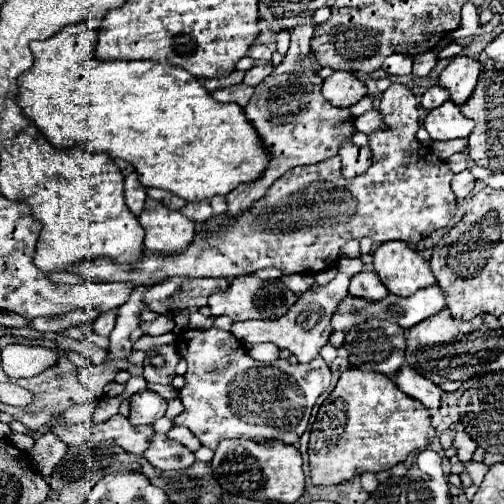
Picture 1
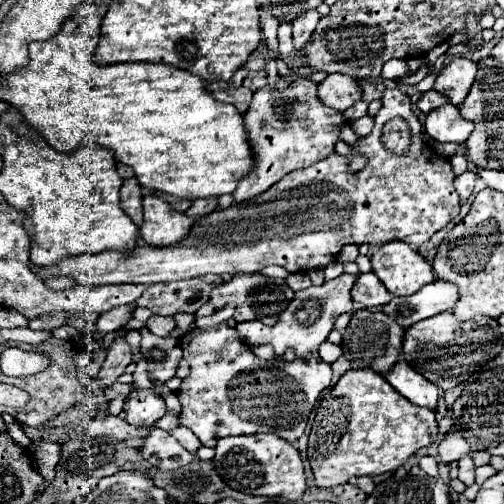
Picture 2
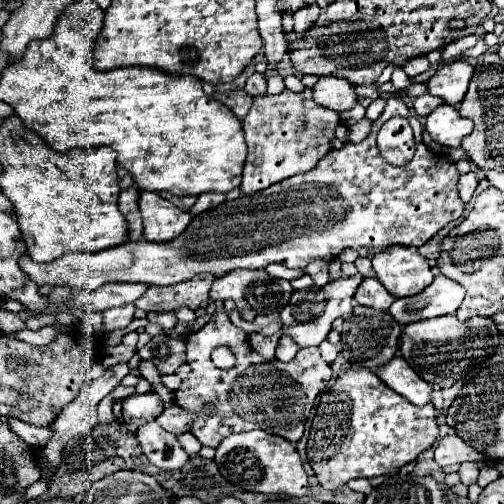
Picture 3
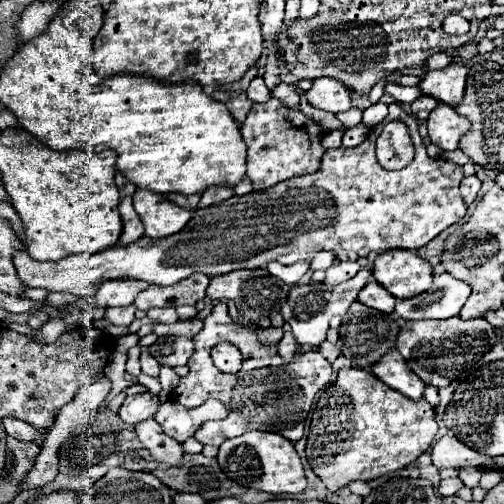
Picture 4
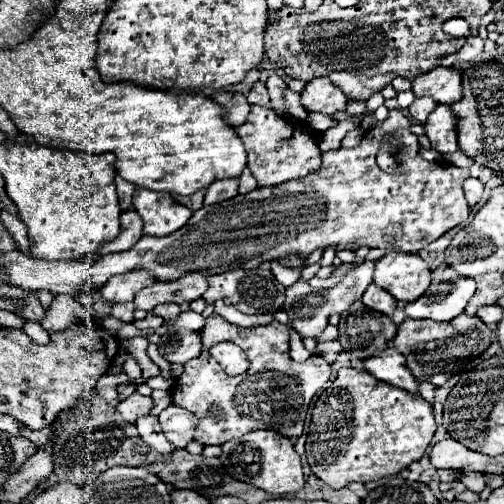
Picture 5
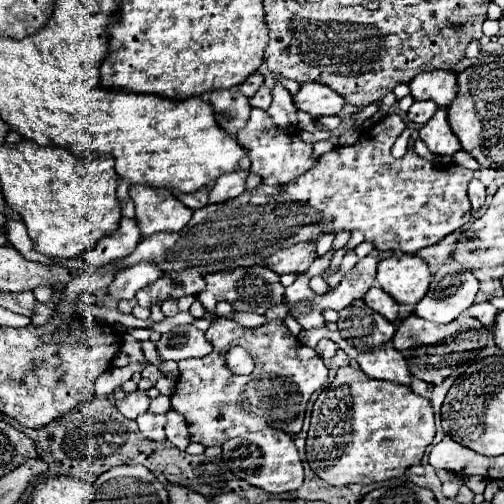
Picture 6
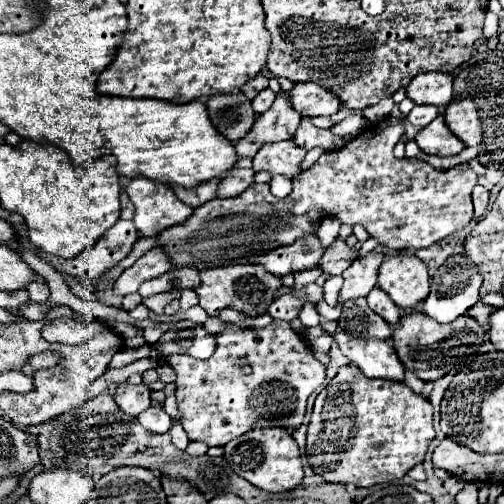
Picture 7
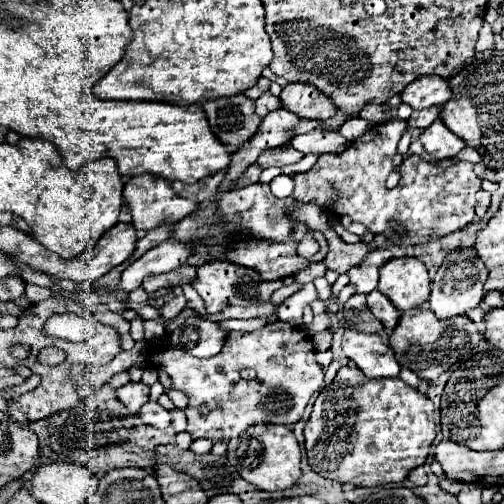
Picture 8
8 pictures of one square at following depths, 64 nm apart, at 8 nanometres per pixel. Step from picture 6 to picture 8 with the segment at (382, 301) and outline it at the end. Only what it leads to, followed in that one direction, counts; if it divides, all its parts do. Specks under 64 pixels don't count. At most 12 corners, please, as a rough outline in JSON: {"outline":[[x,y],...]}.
{"outline":[[380,290],[368,294],[368,308],[388,330],[398,324],[396,308]]}

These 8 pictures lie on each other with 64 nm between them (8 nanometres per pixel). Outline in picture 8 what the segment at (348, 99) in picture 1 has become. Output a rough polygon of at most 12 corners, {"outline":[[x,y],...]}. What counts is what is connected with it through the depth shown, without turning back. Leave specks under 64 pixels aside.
{"outline":[[288,84],[282,106],[300,118],[328,120],[334,100],[308,84]]}

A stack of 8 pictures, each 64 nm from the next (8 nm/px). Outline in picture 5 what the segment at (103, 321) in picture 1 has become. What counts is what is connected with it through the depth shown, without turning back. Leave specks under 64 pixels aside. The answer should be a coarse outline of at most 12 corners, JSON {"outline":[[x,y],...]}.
{"outline":[[132,302],[112,306],[110,316],[122,322],[132,322]]}

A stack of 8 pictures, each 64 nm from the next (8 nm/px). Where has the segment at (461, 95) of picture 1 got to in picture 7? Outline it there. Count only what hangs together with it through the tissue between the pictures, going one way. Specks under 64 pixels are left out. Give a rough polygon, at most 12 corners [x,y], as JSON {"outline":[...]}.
{"outline":[[444,72],[416,76],[406,88],[414,104],[446,106],[452,76]]}

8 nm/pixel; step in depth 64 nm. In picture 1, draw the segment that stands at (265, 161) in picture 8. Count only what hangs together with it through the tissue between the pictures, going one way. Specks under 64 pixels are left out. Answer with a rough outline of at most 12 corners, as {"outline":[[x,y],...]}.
{"outline":[[312,18],[248,106],[272,156],[260,180],[226,196],[204,238],[246,212],[296,166],[352,144],[354,116],[322,96]]}

